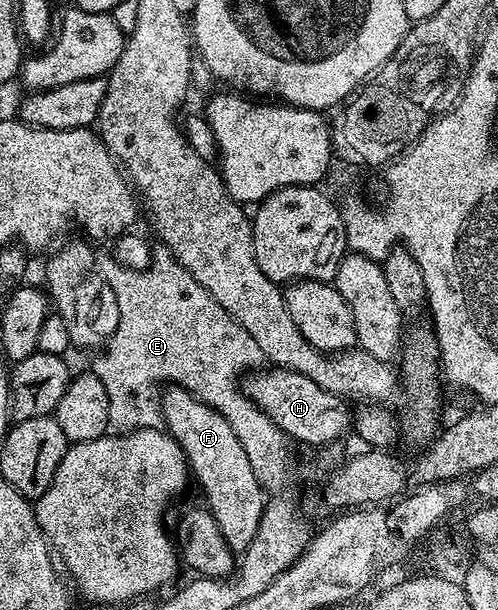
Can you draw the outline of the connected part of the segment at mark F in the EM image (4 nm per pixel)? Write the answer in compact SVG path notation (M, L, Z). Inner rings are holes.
M166 387L159 399L164 427L183 450L192 479L195 484L197 480L201 487L206 500L204 503L215 518L219 530L228 533L229 528L245 528L249 524L249 516L258 518L263 515L267 501L266 489L255 478L255 470L251 470L251 458L247 458L243 442L235 438L231 422L195 398L186 388Z

